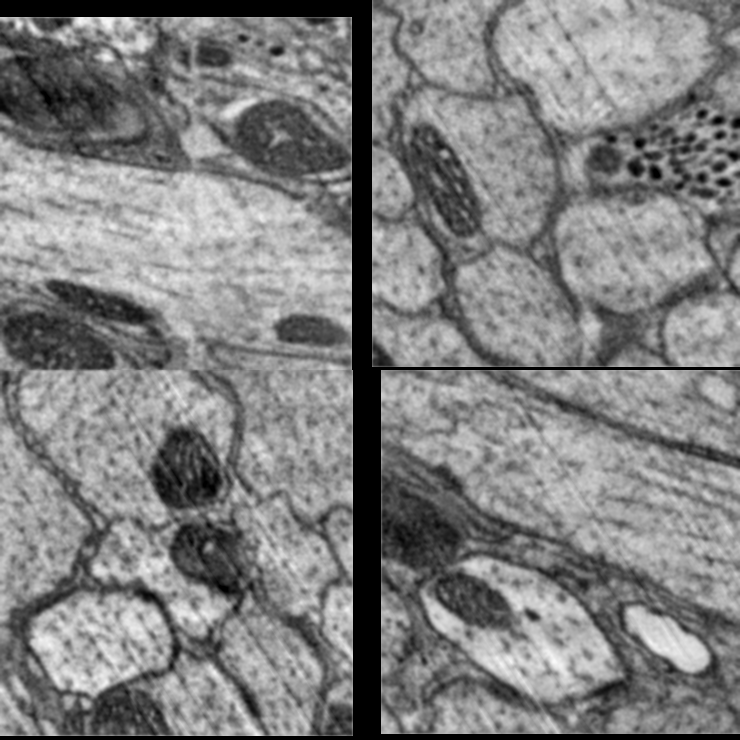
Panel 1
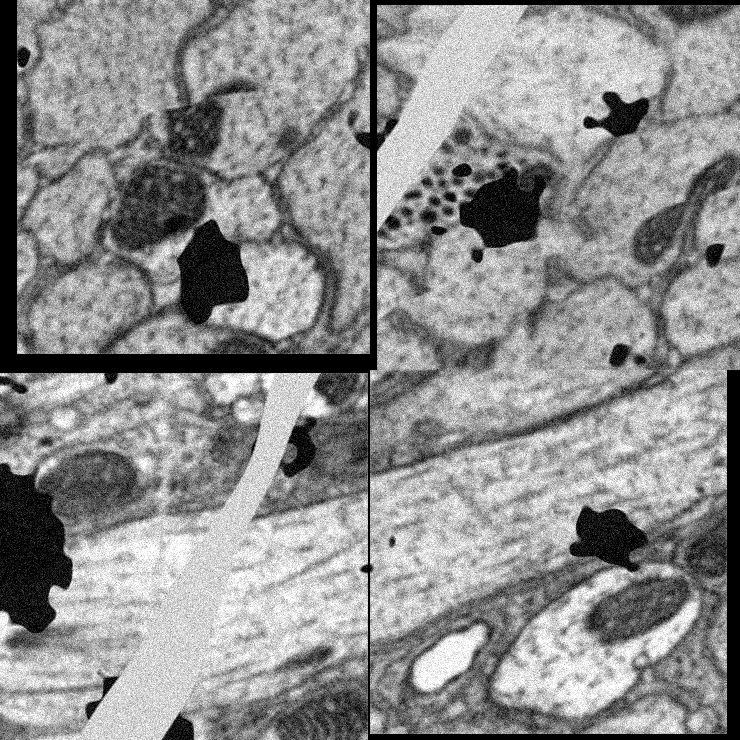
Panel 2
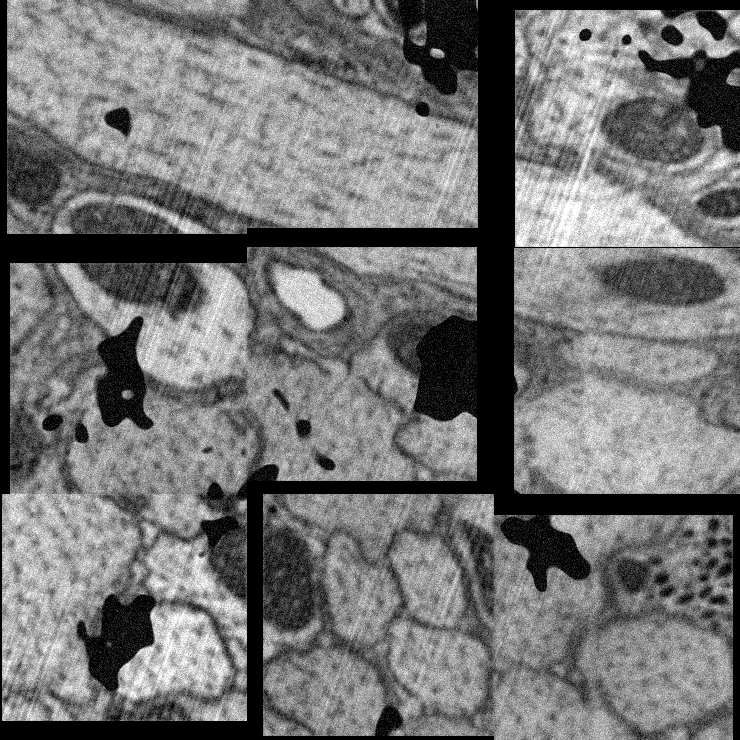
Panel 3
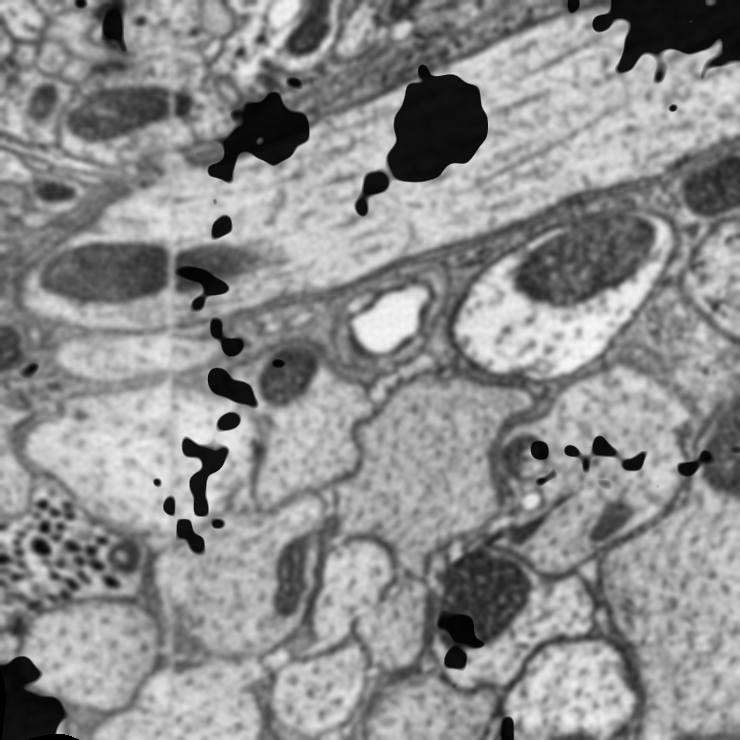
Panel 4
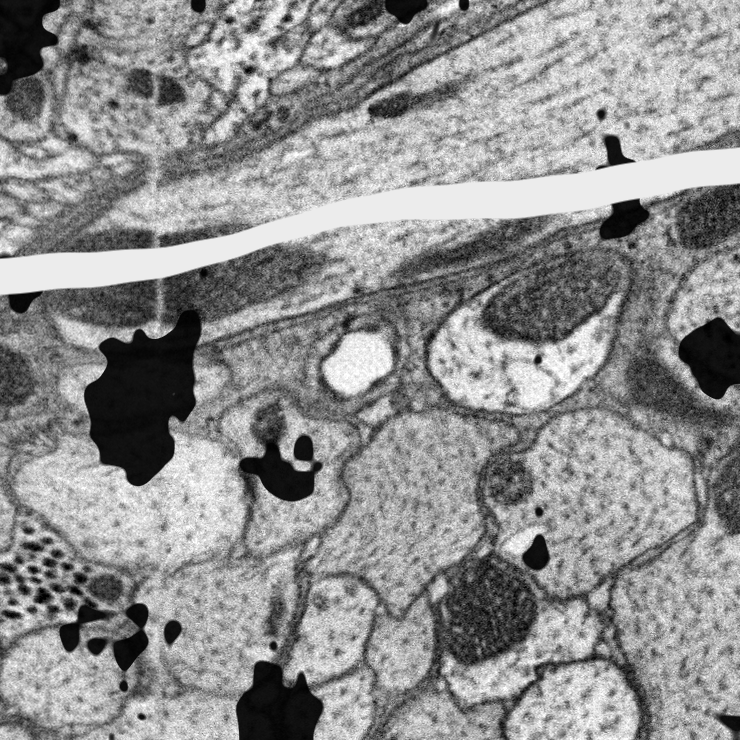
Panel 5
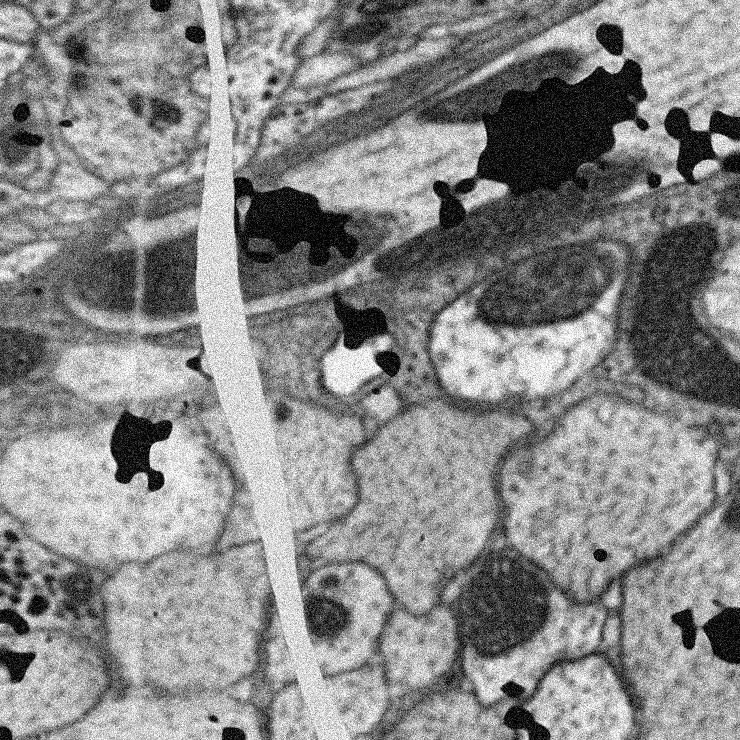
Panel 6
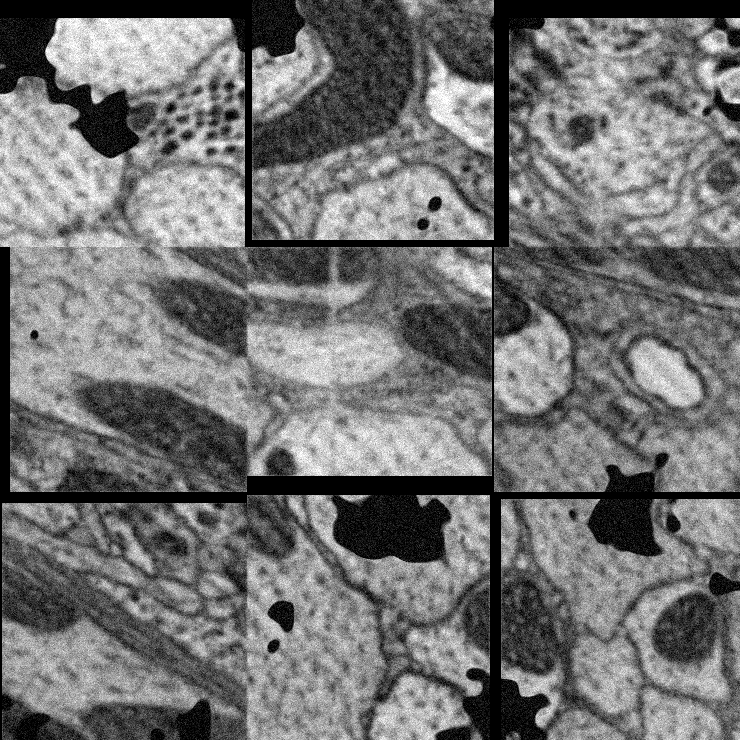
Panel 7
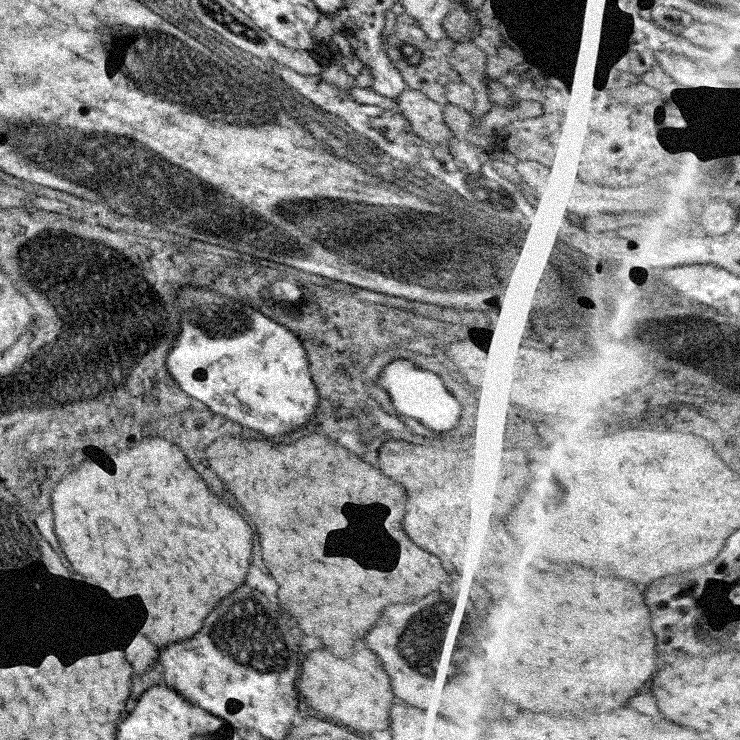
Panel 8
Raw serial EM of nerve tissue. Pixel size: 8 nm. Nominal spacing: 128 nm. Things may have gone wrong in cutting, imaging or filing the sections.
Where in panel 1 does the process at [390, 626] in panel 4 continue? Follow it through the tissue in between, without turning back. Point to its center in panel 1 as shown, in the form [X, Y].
[296, 565]

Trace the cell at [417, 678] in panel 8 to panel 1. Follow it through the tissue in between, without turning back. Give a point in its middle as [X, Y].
[383, 186]

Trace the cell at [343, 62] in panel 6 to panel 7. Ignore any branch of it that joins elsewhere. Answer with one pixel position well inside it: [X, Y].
[212, 586]

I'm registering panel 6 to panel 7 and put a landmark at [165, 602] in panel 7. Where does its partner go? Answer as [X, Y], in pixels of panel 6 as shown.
[344, 96]

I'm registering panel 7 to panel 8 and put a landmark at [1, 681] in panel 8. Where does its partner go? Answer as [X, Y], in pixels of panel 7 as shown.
[258, 677]

